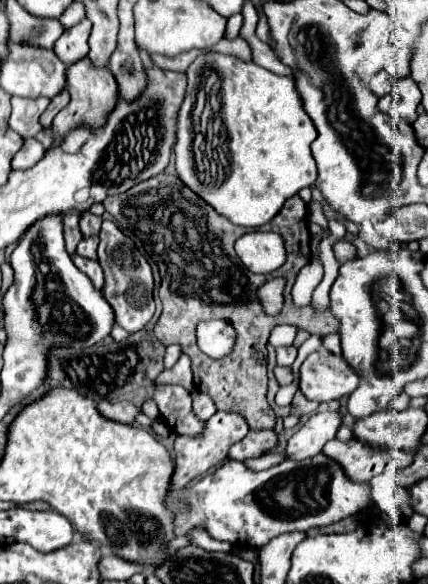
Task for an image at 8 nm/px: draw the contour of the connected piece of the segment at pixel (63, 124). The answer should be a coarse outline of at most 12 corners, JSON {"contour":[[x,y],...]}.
{"contour":[[88,57],[66,69],[72,101],[52,121],[52,145],[80,127],[102,129],[116,79]]}

